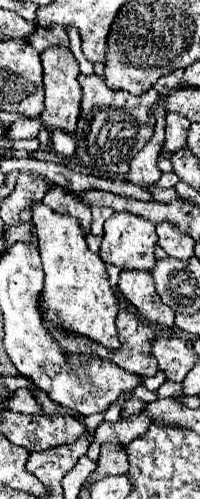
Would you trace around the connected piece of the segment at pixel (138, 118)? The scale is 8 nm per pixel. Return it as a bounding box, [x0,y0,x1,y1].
[74,75,160,179]

